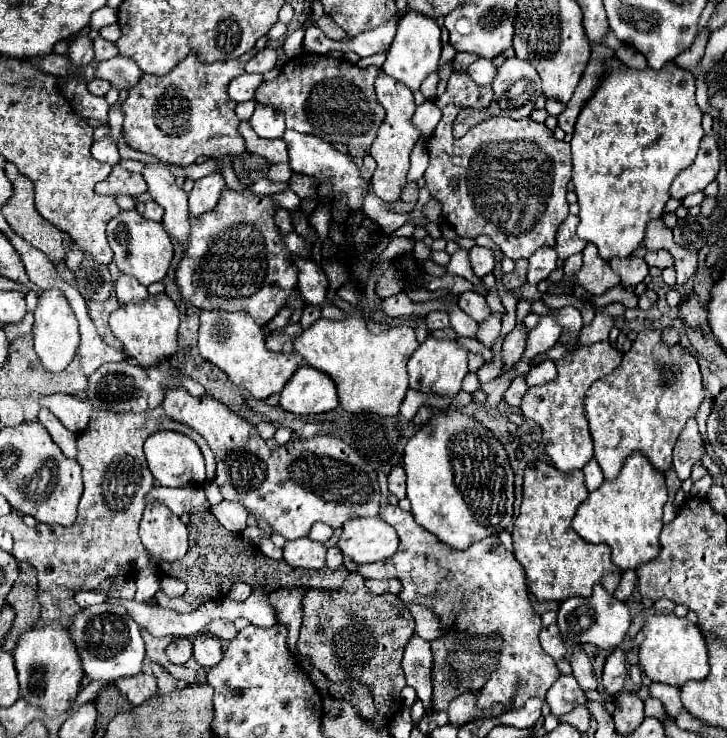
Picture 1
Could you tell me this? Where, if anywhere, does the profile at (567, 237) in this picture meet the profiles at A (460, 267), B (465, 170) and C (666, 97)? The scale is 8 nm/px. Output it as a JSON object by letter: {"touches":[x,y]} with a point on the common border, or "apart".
{"A":"apart","B":{"touches":[557,229]},"C":{"touches":[577,233]}}

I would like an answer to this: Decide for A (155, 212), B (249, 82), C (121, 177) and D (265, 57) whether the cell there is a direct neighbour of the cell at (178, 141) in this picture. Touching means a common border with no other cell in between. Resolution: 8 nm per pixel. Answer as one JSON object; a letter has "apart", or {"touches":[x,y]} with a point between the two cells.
{"A":"apart","B":{"touches":[227,87]},"C":"apart","D":{"touches":[249,59]}}

